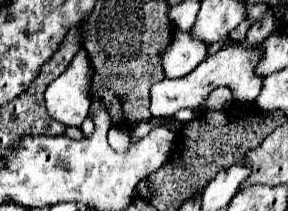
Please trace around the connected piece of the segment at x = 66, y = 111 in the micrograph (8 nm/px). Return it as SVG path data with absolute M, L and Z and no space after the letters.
M79 49L67 69L47 87L45 105L47 113L63 123L81 127L89 113L89 87L91 87L91 63L83 49Z

